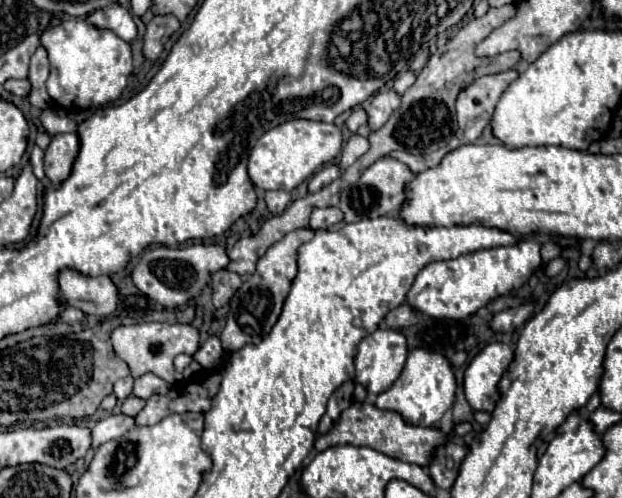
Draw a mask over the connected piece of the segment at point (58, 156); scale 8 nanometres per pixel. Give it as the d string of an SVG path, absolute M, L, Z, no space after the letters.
M56 134L44 154L44 170L54 186L60 186L72 172L74 160L80 152L78 134Z

